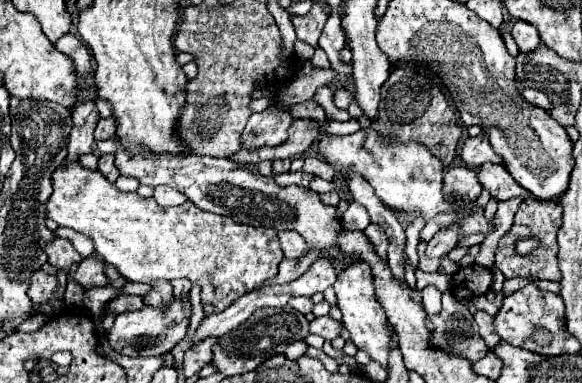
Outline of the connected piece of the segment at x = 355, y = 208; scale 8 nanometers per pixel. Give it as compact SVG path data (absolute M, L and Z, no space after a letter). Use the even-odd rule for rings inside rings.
M350 202L348 210L340 218L340 226L344 226L344 230L364 230L368 224L370 224L368 212L364 210L364 206L356 202Z

